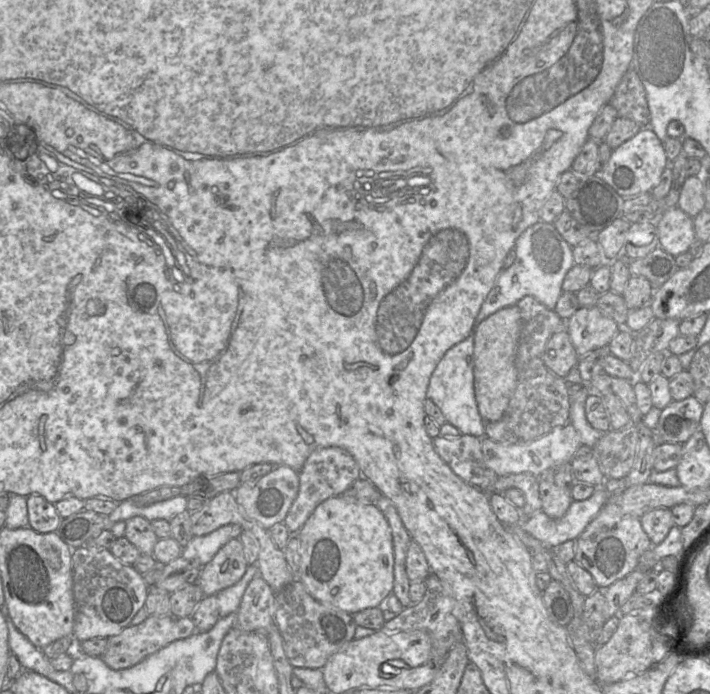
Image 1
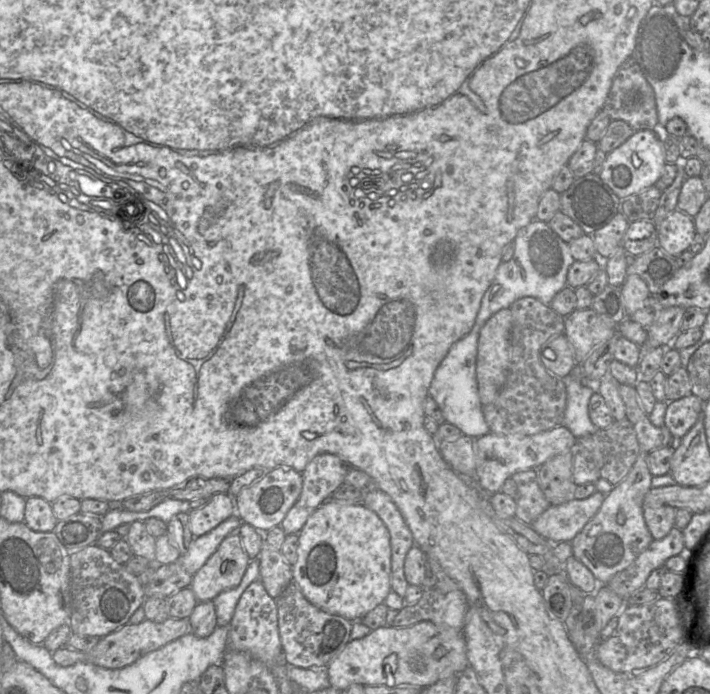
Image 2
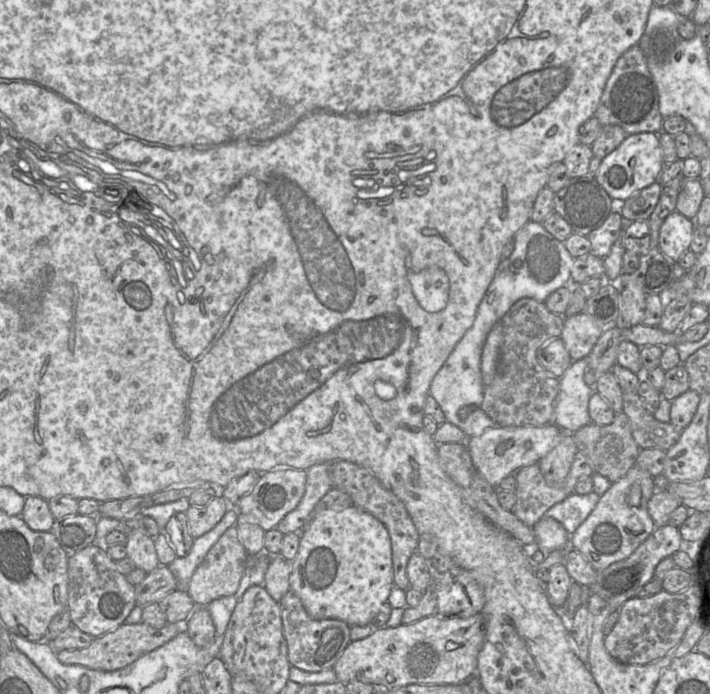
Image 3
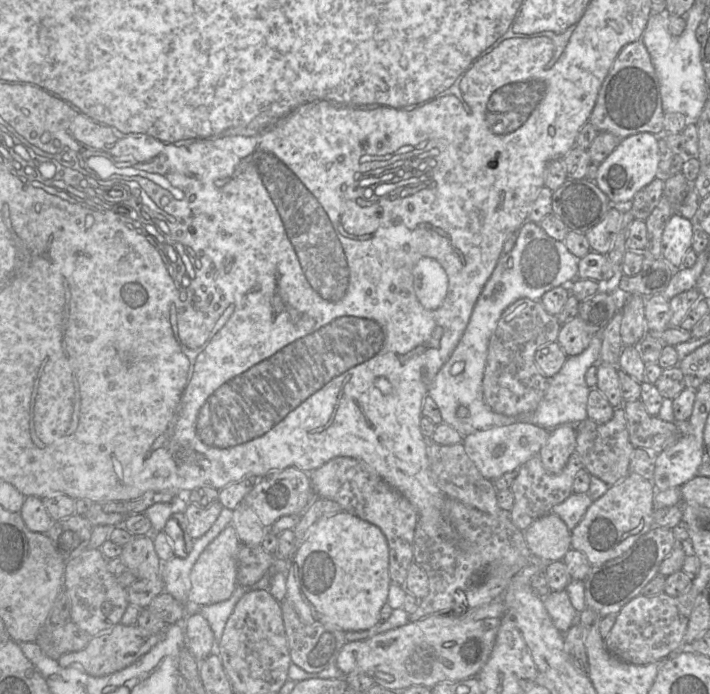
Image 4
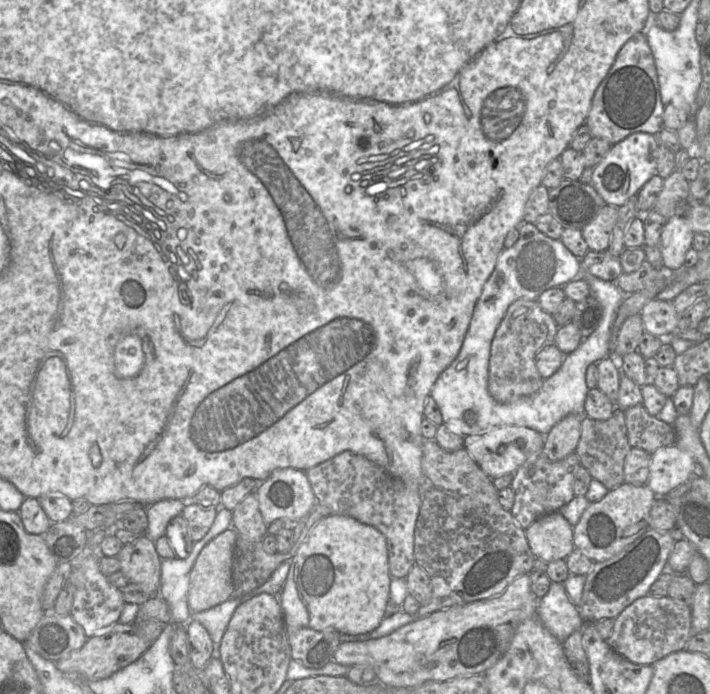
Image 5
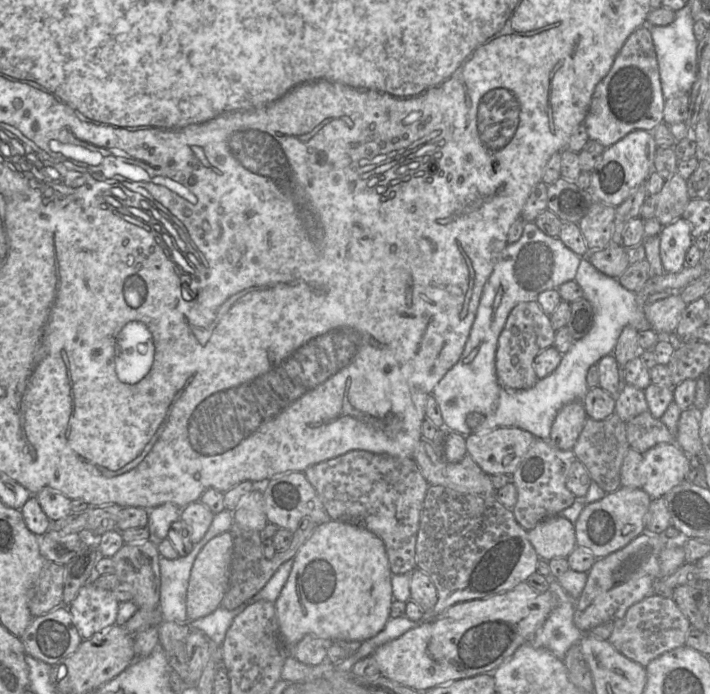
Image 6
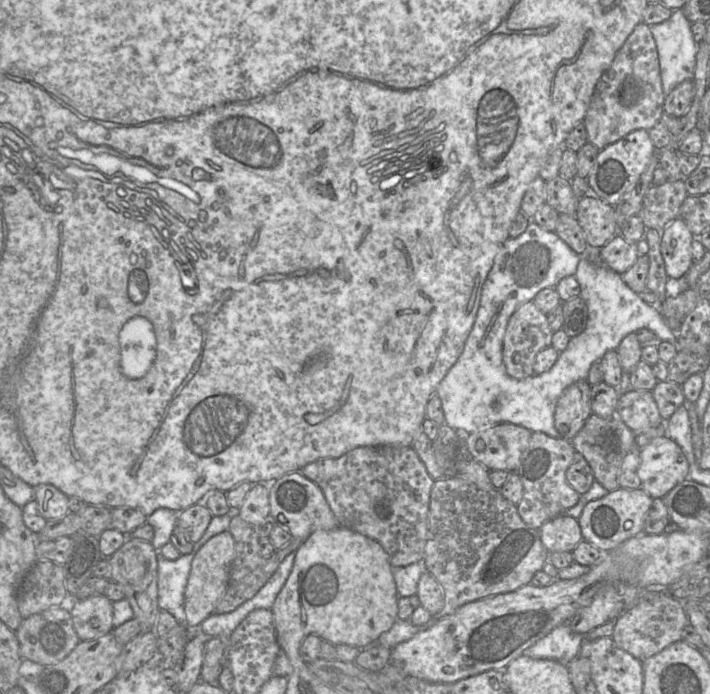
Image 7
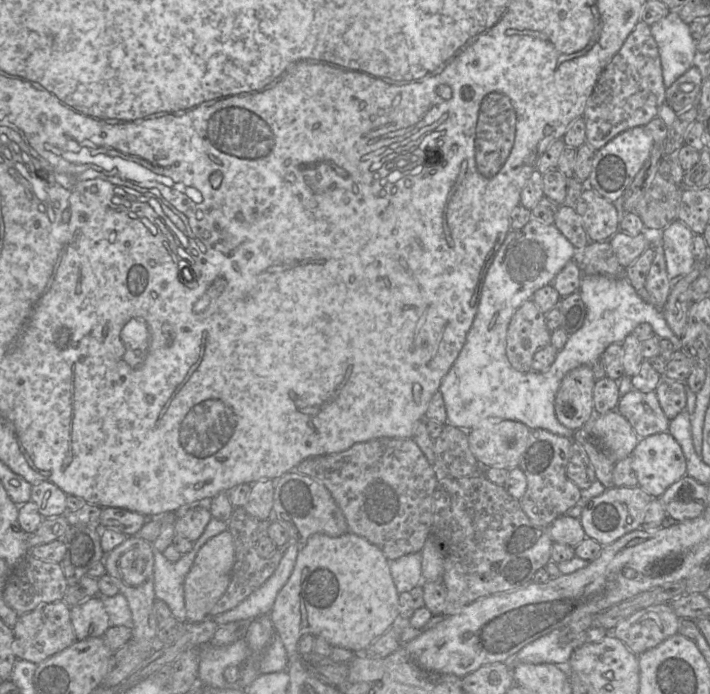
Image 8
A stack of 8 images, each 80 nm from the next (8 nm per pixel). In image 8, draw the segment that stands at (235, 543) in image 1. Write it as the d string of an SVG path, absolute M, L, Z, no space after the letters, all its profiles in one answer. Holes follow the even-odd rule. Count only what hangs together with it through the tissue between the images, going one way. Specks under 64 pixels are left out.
M228 530L209 539L201 547L184 581L187 622L197 623L209 617L210 610L229 585L233 565L234 543Z

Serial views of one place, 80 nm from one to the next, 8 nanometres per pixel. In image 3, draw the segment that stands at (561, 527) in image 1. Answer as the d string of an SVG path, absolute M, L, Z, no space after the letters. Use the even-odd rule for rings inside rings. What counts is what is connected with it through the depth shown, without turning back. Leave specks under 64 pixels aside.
M573 492L565 500L552 506L545 516L560 522L566 531L572 535L588 518L601 496L595 492L579 495Z

